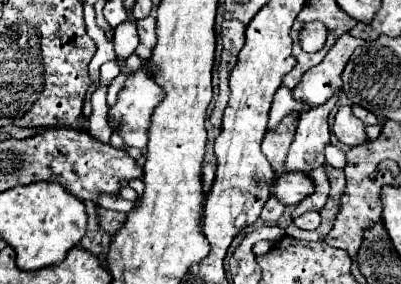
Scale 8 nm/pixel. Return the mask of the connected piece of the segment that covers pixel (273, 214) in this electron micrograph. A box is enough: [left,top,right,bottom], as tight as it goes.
[260,198,284,222]

